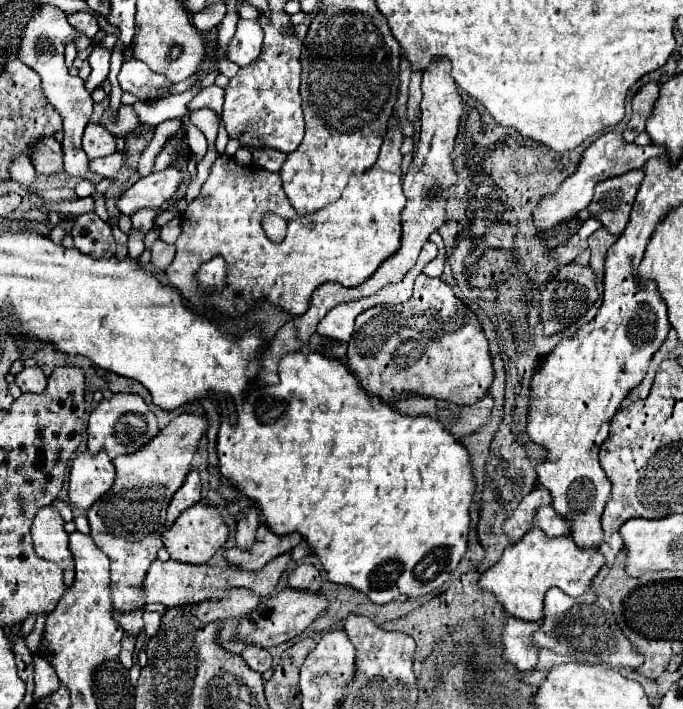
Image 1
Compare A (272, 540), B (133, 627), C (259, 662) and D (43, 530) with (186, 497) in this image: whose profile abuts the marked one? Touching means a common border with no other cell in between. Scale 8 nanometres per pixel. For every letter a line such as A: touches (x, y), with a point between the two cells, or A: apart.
A: apart
B: apart
C: apart
D: apart

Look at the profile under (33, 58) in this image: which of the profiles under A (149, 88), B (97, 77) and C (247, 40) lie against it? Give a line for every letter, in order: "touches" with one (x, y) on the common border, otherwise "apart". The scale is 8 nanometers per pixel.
A: apart
B: touches (86, 87)
C: apart

